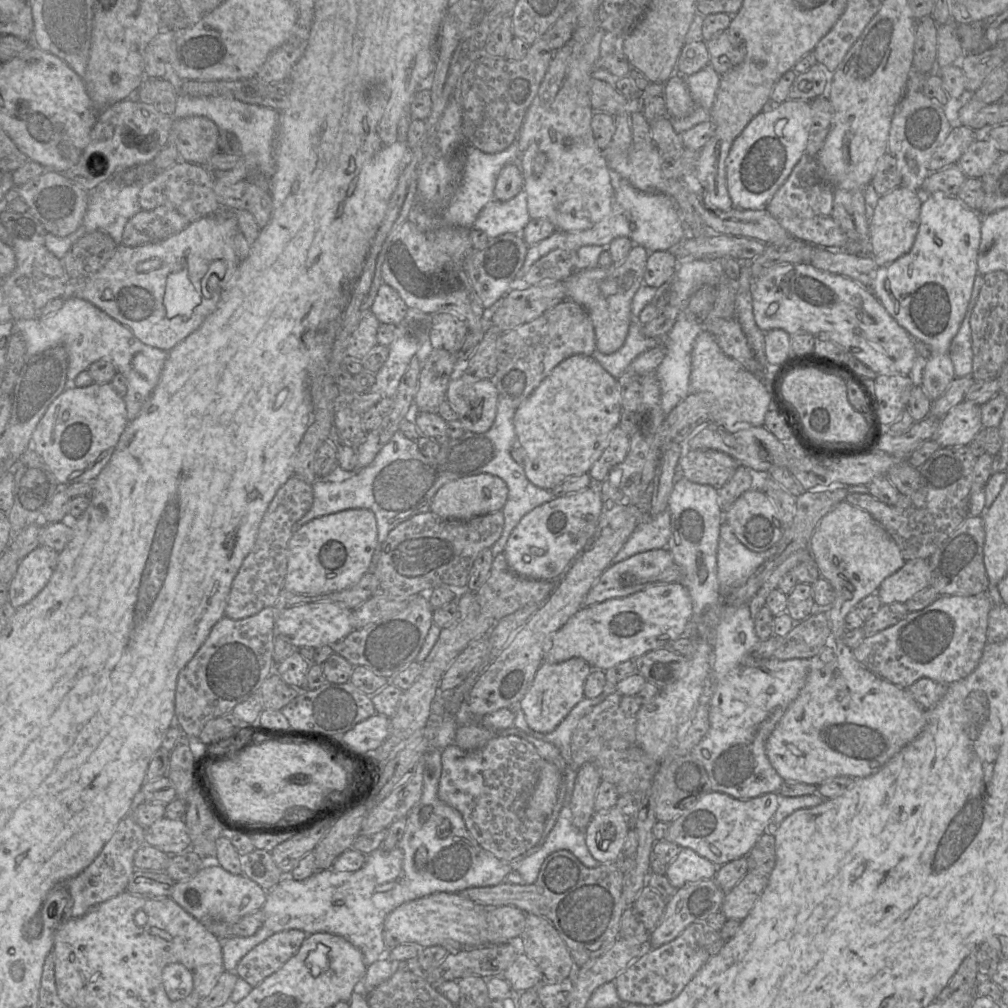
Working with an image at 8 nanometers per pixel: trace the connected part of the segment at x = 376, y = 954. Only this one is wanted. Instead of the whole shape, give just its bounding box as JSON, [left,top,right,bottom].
[222,693,605,994]

